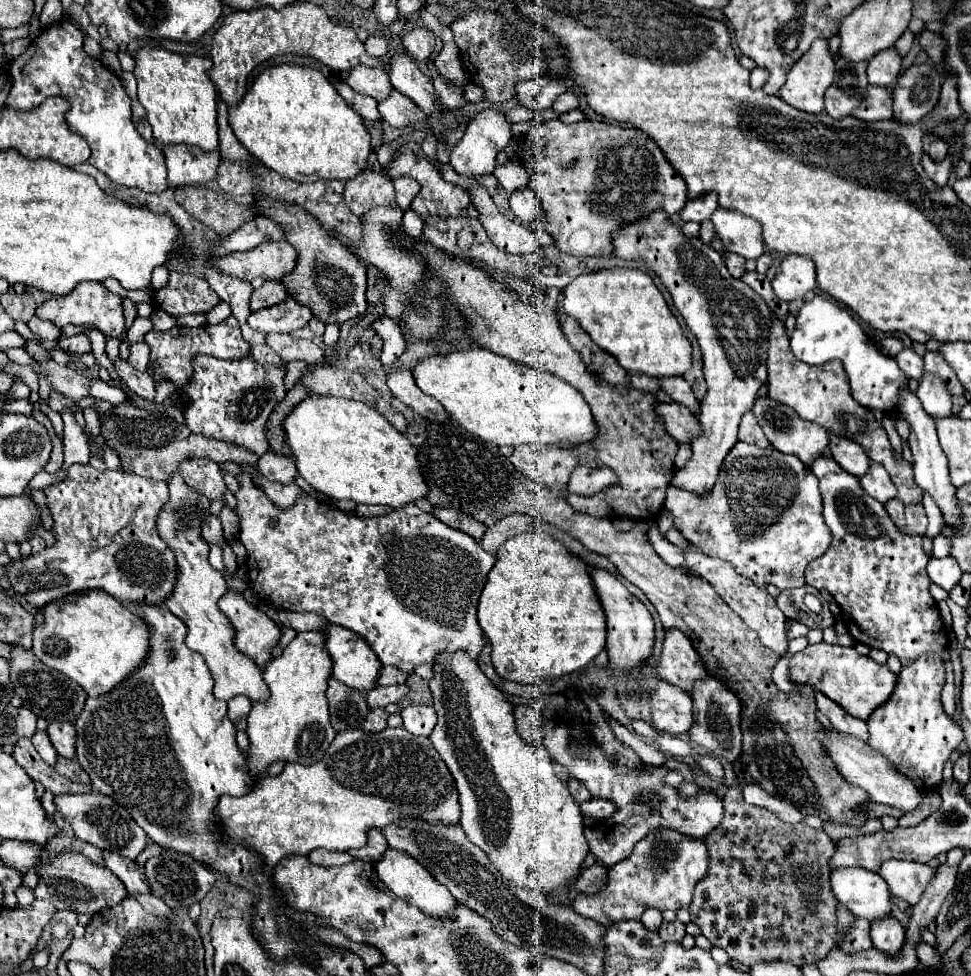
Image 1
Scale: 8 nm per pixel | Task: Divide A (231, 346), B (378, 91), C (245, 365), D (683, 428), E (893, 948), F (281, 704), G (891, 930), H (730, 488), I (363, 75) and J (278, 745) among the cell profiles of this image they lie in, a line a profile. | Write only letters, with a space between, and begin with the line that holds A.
A
B I
C
D
E G
F J
H

